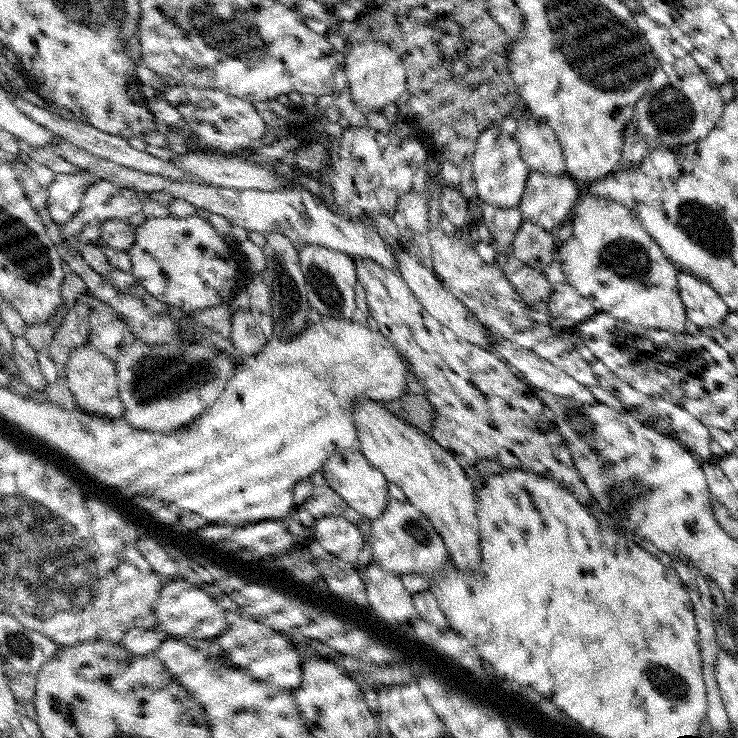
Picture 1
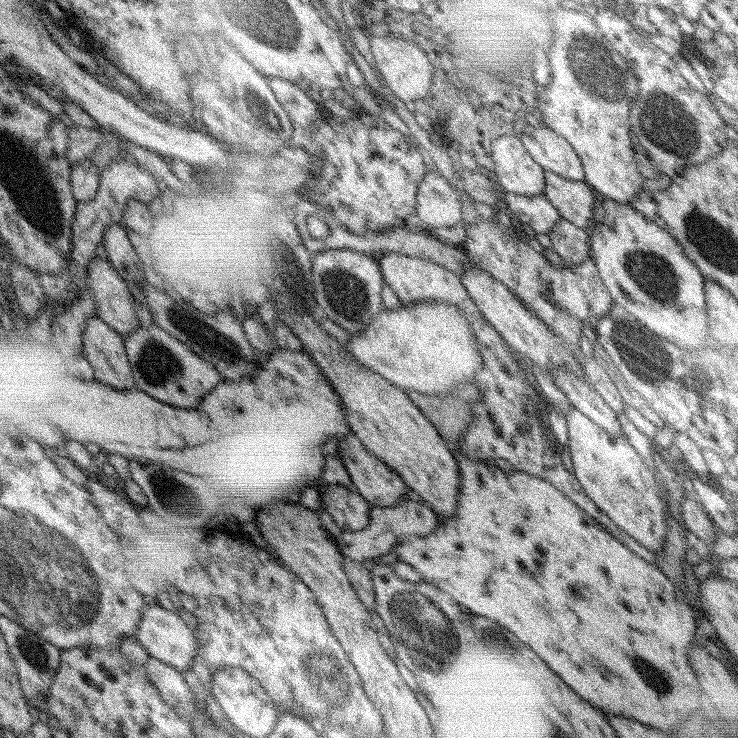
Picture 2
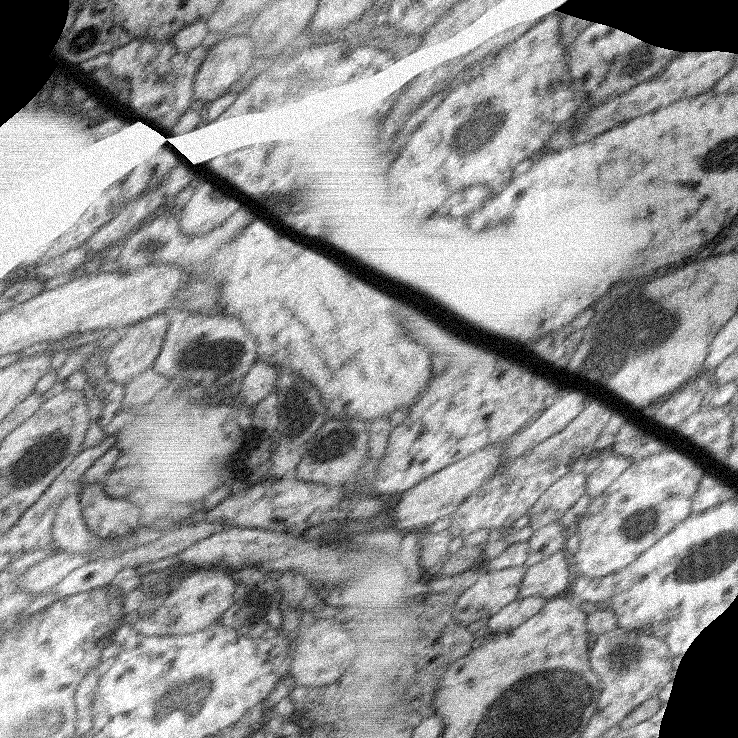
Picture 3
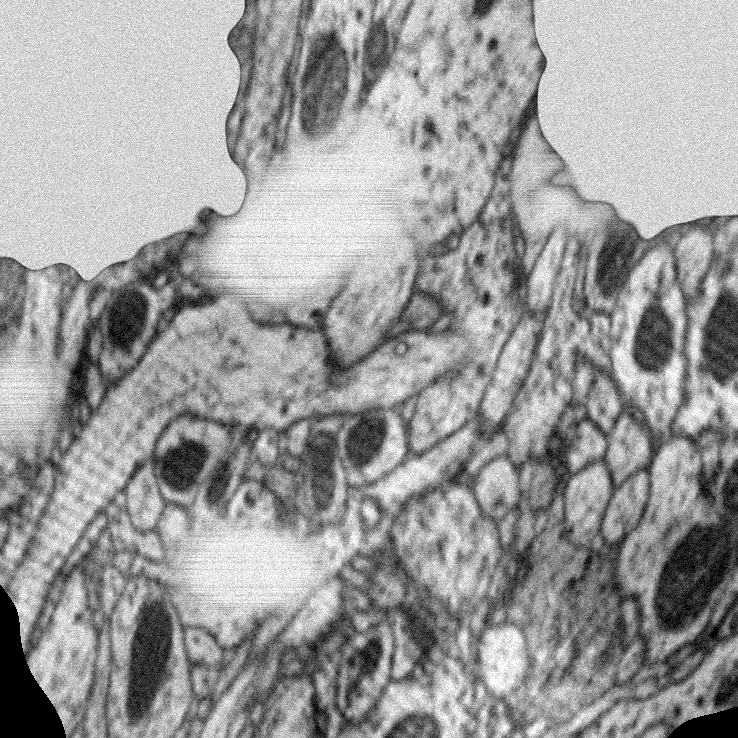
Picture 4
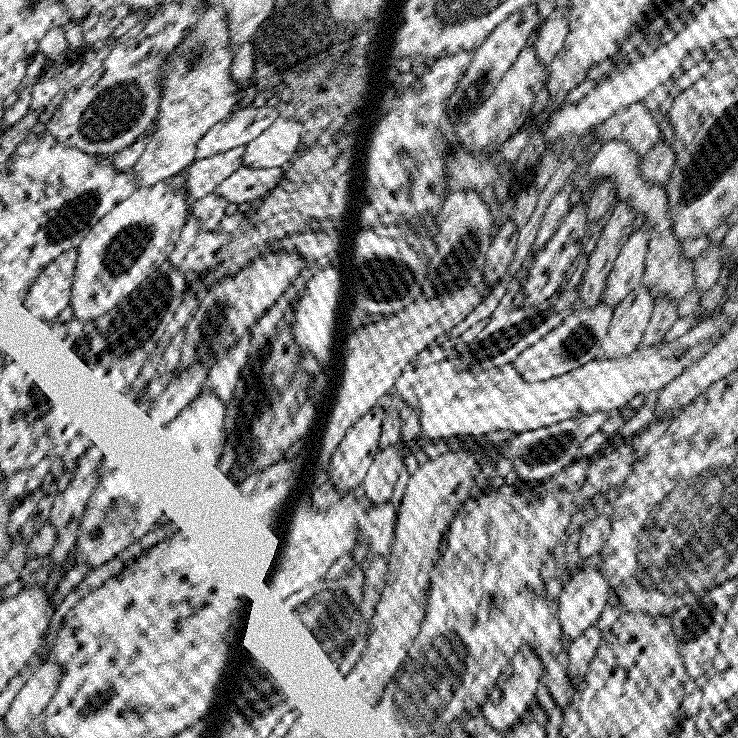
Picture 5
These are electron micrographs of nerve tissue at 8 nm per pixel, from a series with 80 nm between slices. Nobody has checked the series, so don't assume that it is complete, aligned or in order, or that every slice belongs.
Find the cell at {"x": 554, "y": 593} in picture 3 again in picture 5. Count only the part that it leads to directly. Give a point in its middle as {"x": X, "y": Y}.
{"x": 207, "y": 173}

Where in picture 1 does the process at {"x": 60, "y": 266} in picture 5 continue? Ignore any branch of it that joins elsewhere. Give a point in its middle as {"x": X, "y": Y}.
{"x": 705, "y": 310}

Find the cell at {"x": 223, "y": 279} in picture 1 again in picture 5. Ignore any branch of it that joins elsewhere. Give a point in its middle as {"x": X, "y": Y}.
{"x": 550, "y": 266}

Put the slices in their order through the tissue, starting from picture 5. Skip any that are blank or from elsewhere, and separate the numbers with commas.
5, 2, 4, 1, 3

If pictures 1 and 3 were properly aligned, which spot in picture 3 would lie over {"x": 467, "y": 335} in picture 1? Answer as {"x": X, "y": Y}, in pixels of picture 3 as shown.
{"x": 504, "y": 442}

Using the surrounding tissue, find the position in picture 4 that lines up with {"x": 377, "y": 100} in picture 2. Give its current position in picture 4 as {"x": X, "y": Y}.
{"x": 481, "y": 639}

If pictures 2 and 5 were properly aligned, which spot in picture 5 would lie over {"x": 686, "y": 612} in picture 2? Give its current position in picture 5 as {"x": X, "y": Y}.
{"x": 51, "y": 639}

